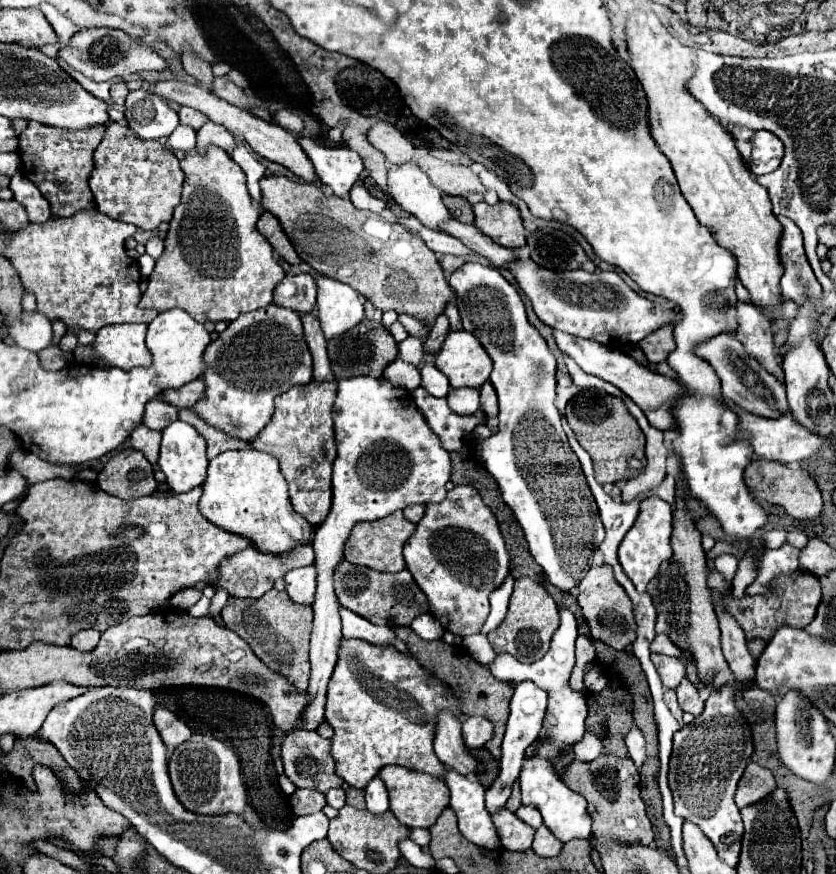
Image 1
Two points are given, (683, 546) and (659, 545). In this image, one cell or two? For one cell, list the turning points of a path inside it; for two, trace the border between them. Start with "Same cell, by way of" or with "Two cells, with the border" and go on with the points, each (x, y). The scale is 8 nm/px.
Two cells, with the border (647, 592), (648, 583), (658, 574), (660, 565), (673, 555), (671, 536), (674, 509)

